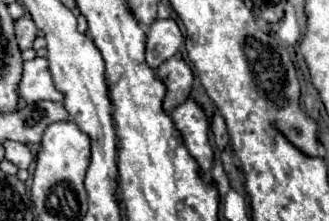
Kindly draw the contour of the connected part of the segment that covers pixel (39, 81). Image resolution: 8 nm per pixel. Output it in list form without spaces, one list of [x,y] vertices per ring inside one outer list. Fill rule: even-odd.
[[[34,57],[24,63],[24,73],[20,81],[20,97],[26,103],[36,101],[58,101],[62,103],[62,93],[56,91],[52,83],[52,75],[48,69],[48,59]]]

